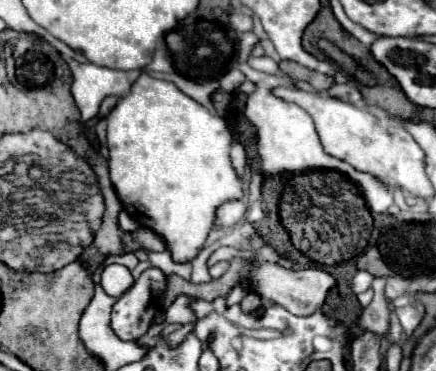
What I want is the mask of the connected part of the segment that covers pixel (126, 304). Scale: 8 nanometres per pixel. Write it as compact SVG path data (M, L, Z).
M157 267L143 271L135 285L113 305L113 331L125 341L135 341L145 335L159 309L159 297L163 289L165 275Z

